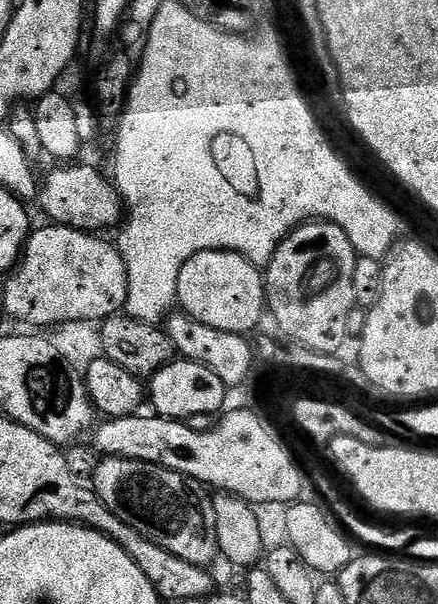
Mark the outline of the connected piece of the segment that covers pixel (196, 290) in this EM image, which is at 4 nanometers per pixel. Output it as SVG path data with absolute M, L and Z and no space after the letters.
M222 249L203 251L187 259L187 263L183 263L183 271L177 274L177 305L180 312L207 327L215 327L215 331L249 335L249 332L260 323L261 316L266 316L267 281L262 270L251 264L243 255L228 253Z

